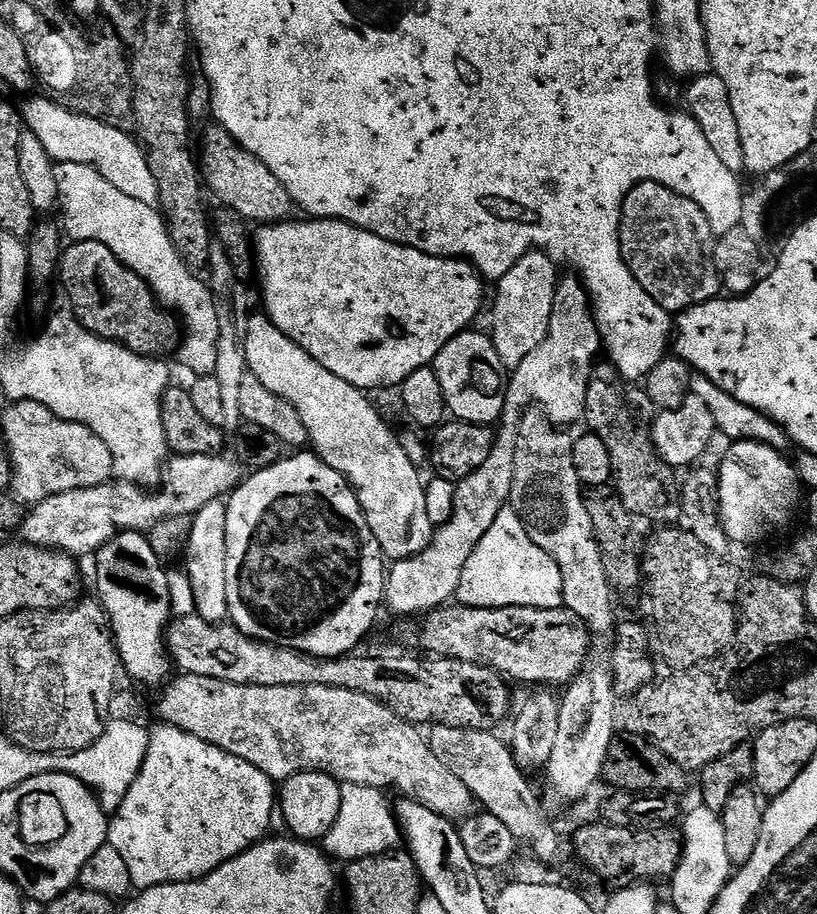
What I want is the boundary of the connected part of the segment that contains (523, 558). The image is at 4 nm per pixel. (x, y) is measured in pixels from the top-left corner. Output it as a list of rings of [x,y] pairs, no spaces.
[[[505,506],[498,514],[498,518],[494,518],[494,526],[486,530],[482,542],[474,546],[474,554],[470,554],[470,562],[466,562],[462,570],[462,582],[458,586],[455,599],[459,603],[475,608],[505,608],[506,606],[558,608],[564,603],[562,574],[554,558],[532,541],[517,512],[512,507]]]

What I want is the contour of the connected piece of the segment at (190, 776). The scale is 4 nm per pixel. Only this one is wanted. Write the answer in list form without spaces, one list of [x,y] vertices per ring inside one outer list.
[[[160,722],[157,725],[156,729],[154,727],[151,729],[148,737],[146,758],[142,762],[128,793],[115,805],[116,813],[114,811],[111,813],[108,822],[107,843],[112,844],[114,850],[118,850],[118,854],[122,854],[122,858],[126,862],[126,870],[130,870],[132,883],[140,890],[153,888],[156,884],[177,884],[183,880],[199,880],[208,872],[214,871],[220,864],[225,864],[230,857],[246,851],[251,844],[263,840],[269,835],[268,827],[272,824],[272,812],[274,816],[274,809],[278,804],[277,785],[262,770],[258,770],[258,766],[254,766],[210,742],[202,742],[202,738],[196,738],[194,734],[178,730],[172,724]]]

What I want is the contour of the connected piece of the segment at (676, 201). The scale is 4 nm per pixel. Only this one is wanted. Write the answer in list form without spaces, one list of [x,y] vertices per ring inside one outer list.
[[[642,182],[626,194],[620,219],[620,249],[626,266],[638,278],[644,290],[670,314],[687,312],[688,309],[717,299],[721,295],[720,272],[716,269],[716,241],[710,218],[690,198],[670,190],[658,182]]]

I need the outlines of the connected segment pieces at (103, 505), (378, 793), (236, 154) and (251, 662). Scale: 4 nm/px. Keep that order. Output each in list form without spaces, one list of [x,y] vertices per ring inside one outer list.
[[[176,454],[163,465],[163,476],[160,492],[143,492],[139,483],[117,479],[116,484],[101,482],[51,493],[27,509],[18,529],[19,539],[36,548],[55,548],[69,554],[81,548],[85,554],[95,554],[117,530],[147,533],[157,524],[180,518],[176,516],[191,517],[208,501],[235,492],[246,472],[235,459],[227,460],[224,454]]]
[[[341,783],[342,806],[338,810],[338,818],[322,841],[322,848],[333,861],[351,862],[367,856],[388,852],[401,843],[400,826],[396,823],[393,805],[379,788],[371,788],[365,784]]]
[[[212,126],[208,132],[208,141],[204,144],[204,160],[202,156],[202,180],[206,185],[207,191],[212,192],[220,199],[219,203],[226,208],[233,208],[249,222],[259,222],[261,225],[279,222],[289,215],[288,211],[293,211],[294,205],[292,196],[286,190],[286,186],[282,186],[282,182],[278,182],[278,178],[274,178],[274,174],[270,174],[270,170],[257,158],[254,154],[250,154],[232,135],[224,128]]]
[[[195,614],[169,619],[166,647],[171,663],[190,676],[258,686],[333,684],[366,693],[417,726],[449,724],[455,728],[492,730],[497,727],[495,724],[509,719],[508,707],[512,704],[509,681],[495,668],[456,660],[452,656],[385,654],[378,658],[360,658],[349,654],[323,660],[295,648],[255,640],[231,622],[211,624]]]

